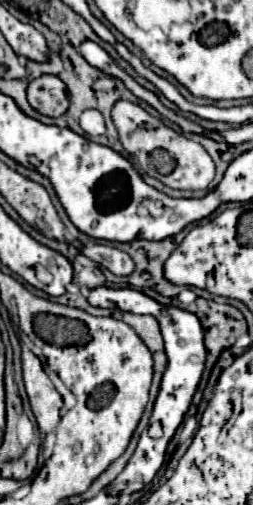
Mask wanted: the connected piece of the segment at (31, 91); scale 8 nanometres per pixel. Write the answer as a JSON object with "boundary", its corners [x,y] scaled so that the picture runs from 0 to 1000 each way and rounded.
{"boundary":[[[166,149],[111,168],[111,204],[166,228],[237,232],[269,220],[261,168],[221,149]]]}

